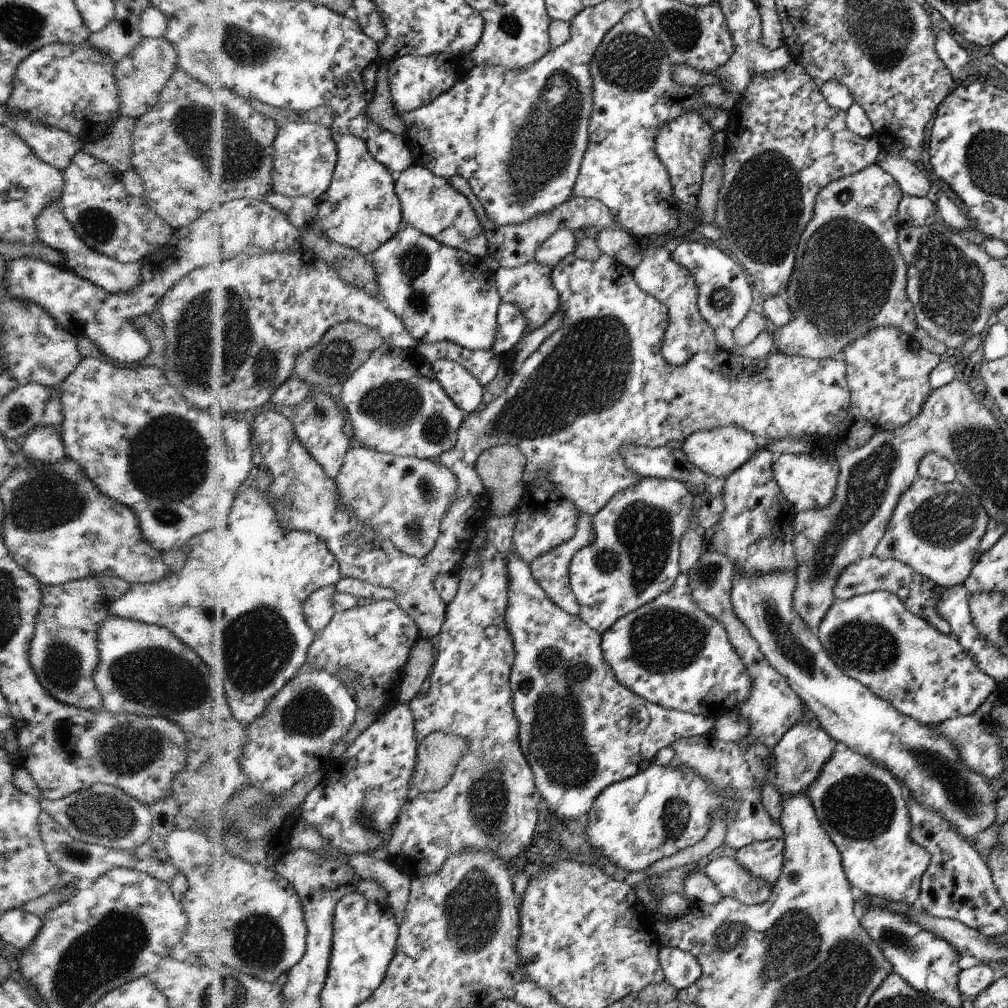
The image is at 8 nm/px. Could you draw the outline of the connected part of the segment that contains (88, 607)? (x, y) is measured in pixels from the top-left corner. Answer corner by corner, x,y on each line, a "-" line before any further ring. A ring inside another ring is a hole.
84,578
44,586
42,604
36,614
34,636
29,648
29,659
38,682
64,704
86,710
103,708
103,698
94,682
100,660
98,631
110,614
111,603
104,594
102,578

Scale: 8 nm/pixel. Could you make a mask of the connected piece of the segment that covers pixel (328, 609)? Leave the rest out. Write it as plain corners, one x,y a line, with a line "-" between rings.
336,584
321,588
307,600
306,616
308,624
312,625
315,631
326,630
328,624
336,616
336,606
334,606
334,594
336,594

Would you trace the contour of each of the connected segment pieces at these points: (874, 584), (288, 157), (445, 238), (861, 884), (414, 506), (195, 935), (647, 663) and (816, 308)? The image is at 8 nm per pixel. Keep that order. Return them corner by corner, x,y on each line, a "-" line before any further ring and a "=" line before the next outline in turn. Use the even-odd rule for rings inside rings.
875,554
862,560
856,560
846,571
839,576
839,582
835,586
835,598
848,600
854,596
871,592
888,591
896,593
906,607
916,616
923,617
929,625
938,628
944,634
951,634
951,625
948,620
939,612
940,596
946,592
934,580
916,572
911,565
904,564
896,559
880,560
=
303,119
292,121
280,129
280,136
276,139
276,192
282,192
290,198
308,196
319,200
327,194
335,179
339,163
339,142
335,138
334,128
324,124
314,123
312,120
=
415,163
397,179
397,192
403,201
404,222
448,246
484,259
490,251
486,230
471,201
448,178
438,176
432,169
=
847,748
834,751
807,793
823,828
842,853
852,889
884,901
917,904
931,853
911,839
910,804
896,777
876,761
=
353,446
338,476
338,492
352,512
368,522
382,541
392,541
402,552
426,558
434,552
444,519
460,498
460,480
444,464
430,459
398,456
=
195,830
172,831
165,847
170,860
188,882
182,900
188,930
169,952
170,958
194,966
232,966
269,983
285,982
289,972
304,960
308,947
307,913
295,884
280,876
275,868
251,864
223,847
212,847
208,837
=
680,575
670,590
629,612
602,635
603,656
620,684
662,708
718,719
751,699
753,681
747,665
735,651
723,623
696,604
687,575
=
874,163
858,174
844,176
842,179
832,181
827,185
828,188
824,188
824,192
820,192
820,204
816,204
816,216
812,216
812,224
807,224
808,232
803,232
800,236
797,246
797,248
800,248
800,256
795,256
796,276
791,276
791,282
788,283
785,294
787,303
795,312
795,319
790,324
786,324
784,328
773,328
771,330
771,334
774,336
774,351
787,353
788,356
804,356
816,360
824,360
832,358
832,356
840,357
844,348
862,338
862,336
866,336
872,328
894,326
894,328
900,328
903,332
912,335
918,327
915,307
907,295
907,275
910,274
910,266
904,260
902,249
899,247
898,234
902,227
898,214
899,204
903,200
903,189
899,181
887,170

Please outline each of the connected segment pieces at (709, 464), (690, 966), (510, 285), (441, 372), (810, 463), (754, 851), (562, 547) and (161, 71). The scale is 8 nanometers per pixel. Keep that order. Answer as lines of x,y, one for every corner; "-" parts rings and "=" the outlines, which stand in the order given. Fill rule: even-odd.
736,424
712,428
712,430
700,430
688,436
682,445
682,450
687,454
688,460
698,468
703,469
707,475
713,478
727,478
736,469
752,459
758,451
755,436
747,429
740,428
=
662,945
659,952
660,964
666,982
674,988
684,989
690,987
701,975
701,966
695,956
670,945
=
534,262
527,264
524,268
518,269
505,269
499,275
497,275
495,282
499,289
502,302
508,302
508,304
516,304
524,318
528,320
528,328
524,332
524,336
528,332
534,332
538,328
542,328
544,324
548,322
560,308
560,296
559,291
552,284
550,273
552,268
540,264
540,262
=
440,359
435,371
448,394
464,409
464,416
472,416
482,408
482,385
467,368
459,362
=
781,454
775,459
775,480
794,507
796,513
826,508
836,492
836,482
841,467
834,455
818,456
812,458
810,454
=
780,839
752,842
737,850
734,858
753,876
775,884
783,875
783,865
786,863
786,841
=
579,510
580,519
576,534
566,543
560,544
534,560
531,567
532,576
543,587
544,592
560,608
574,616
579,616
579,606
569,584
569,564
576,551
588,546
594,539
592,516
=
165,36
160,38
142,37
136,48
128,52
116,65
114,76
120,92
120,114
122,124
133,123
158,102
158,97
168,80
178,70
177,52
174,44

